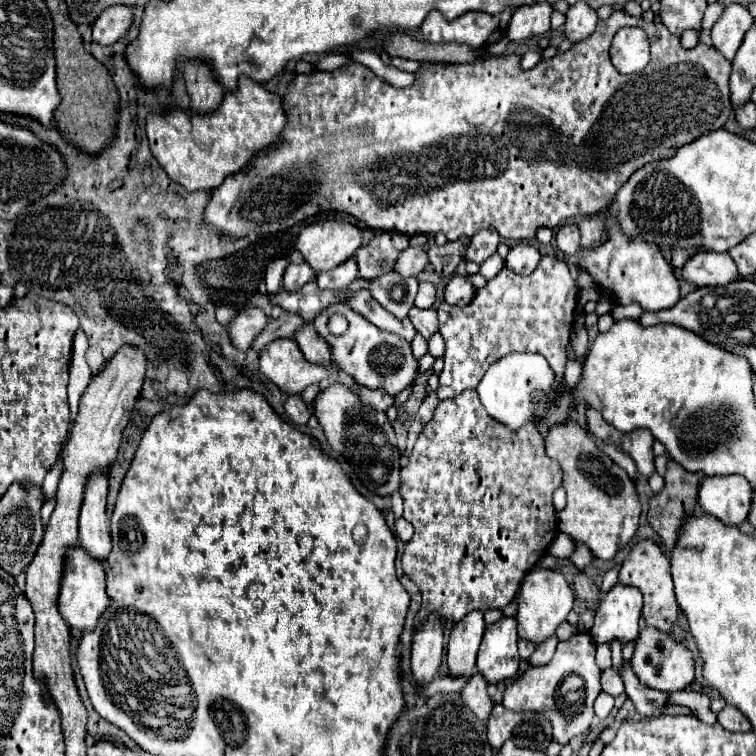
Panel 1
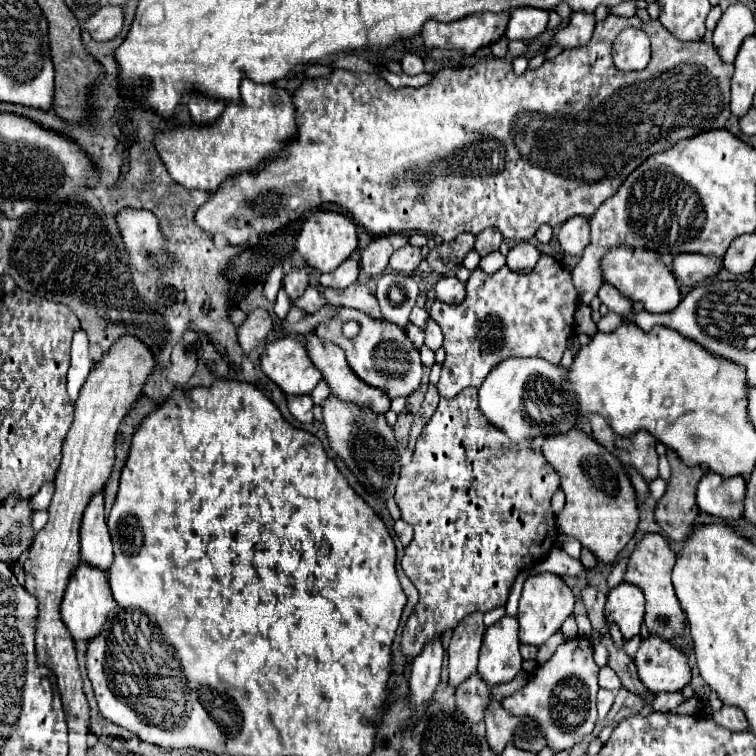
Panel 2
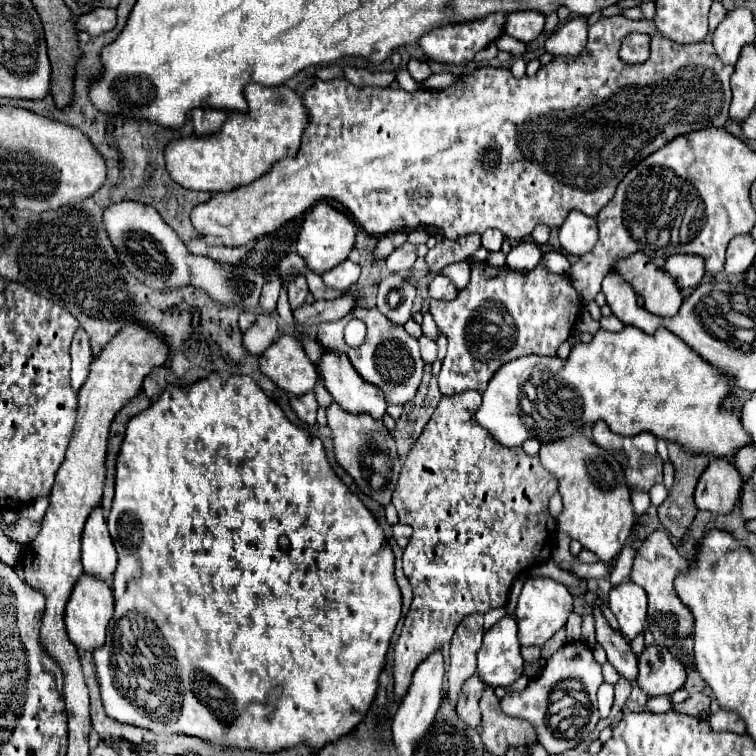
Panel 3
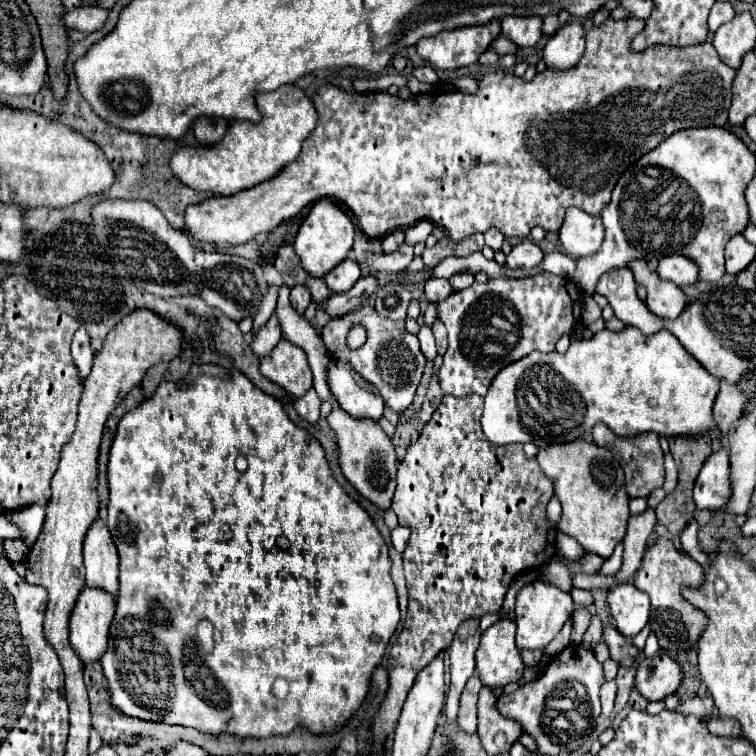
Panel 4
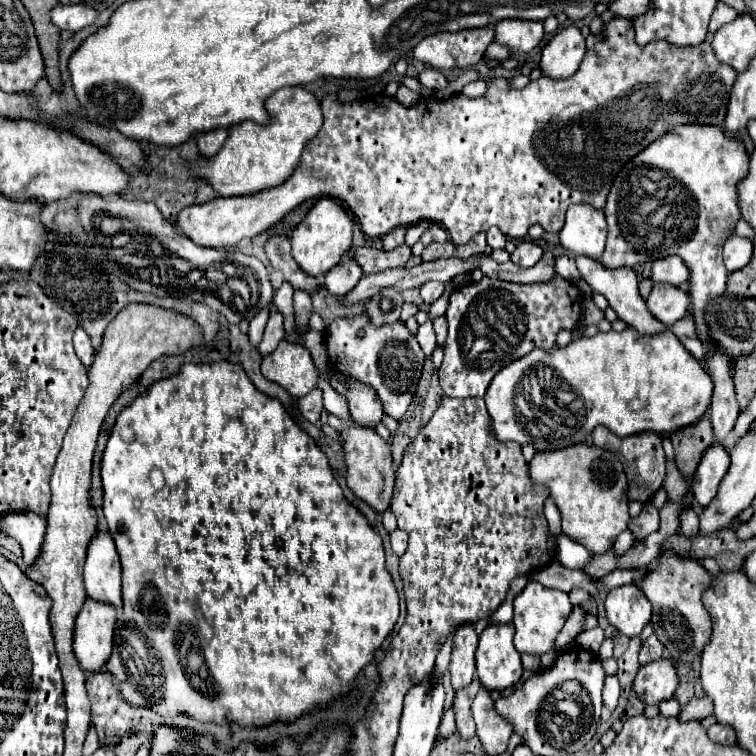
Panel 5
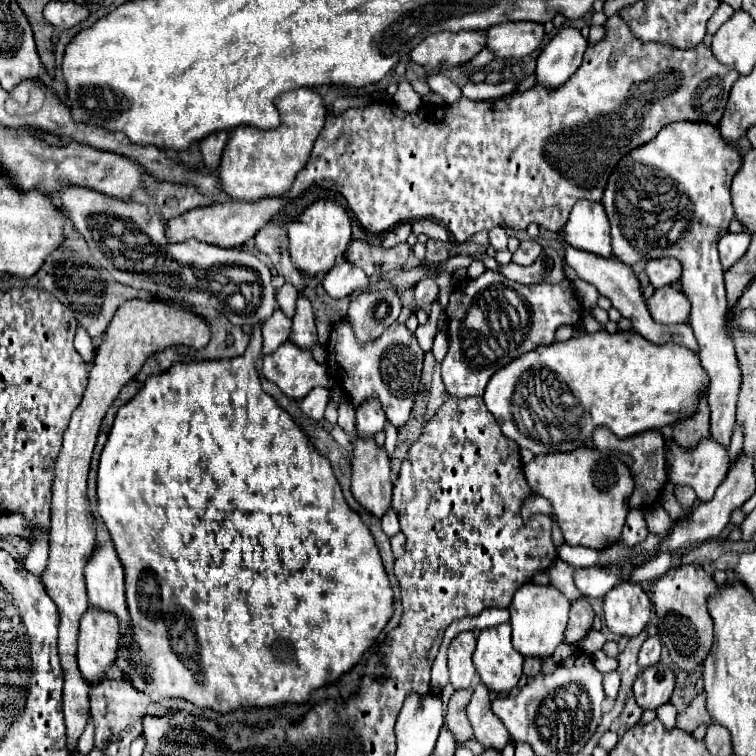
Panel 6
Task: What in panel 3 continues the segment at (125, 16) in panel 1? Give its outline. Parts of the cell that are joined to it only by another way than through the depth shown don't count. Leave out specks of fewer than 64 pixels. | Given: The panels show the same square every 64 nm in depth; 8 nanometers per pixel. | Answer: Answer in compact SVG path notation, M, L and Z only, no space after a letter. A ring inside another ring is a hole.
M96 8L96 12L76 18L76 28L82 32L88 32L92 38L114 30L114 26L116 26L116 10L114 8Z

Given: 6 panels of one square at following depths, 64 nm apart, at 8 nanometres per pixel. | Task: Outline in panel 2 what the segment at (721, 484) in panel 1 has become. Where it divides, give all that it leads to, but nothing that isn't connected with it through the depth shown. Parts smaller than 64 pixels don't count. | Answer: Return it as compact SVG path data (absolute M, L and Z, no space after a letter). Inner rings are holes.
M714 472L702 476L696 492L698 508L726 522L738 522L740 518L744 518L744 496L746 480L742 476L724 480Z

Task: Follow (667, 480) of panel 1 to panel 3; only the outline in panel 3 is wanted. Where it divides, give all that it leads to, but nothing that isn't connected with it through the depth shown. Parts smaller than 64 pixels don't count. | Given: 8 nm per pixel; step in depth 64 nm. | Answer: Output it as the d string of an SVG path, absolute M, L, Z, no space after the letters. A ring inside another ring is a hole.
M668 444L668 454L674 466L674 484L668 498L658 506L658 518L674 538L682 540L698 512L694 504L694 488L710 458L688 454L678 444Z

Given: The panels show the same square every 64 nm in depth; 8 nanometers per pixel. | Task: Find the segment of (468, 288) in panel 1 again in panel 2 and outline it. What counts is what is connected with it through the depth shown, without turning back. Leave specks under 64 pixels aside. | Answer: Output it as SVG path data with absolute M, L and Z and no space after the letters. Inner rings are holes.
M456 276L440 278L436 284L436 294L438 300L446 304L460 304L466 298L466 284L460 282Z

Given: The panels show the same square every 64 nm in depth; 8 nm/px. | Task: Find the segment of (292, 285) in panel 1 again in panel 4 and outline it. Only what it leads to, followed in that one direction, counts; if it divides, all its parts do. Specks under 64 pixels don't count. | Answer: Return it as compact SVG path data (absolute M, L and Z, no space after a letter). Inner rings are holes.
M296 284L296 286L292 288L292 292L290 292L290 302L292 302L292 308L294 308L296 312L304 312L306 306L310 304L310 300L312 300L312 296L310 296L310 292L308 292L308 288L306 288L304 284Z

